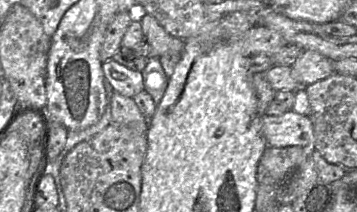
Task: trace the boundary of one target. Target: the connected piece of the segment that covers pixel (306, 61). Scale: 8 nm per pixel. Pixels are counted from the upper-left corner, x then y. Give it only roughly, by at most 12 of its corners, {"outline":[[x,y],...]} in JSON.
{"outline":[[303,51],[291,65],[303,86],[335,73],[333,60]]}

